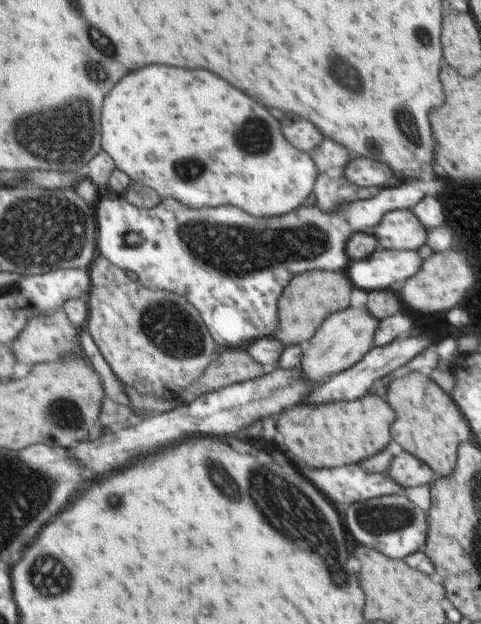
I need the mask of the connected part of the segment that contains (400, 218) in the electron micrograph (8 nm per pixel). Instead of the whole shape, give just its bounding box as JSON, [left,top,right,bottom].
[370,210,428,251]

